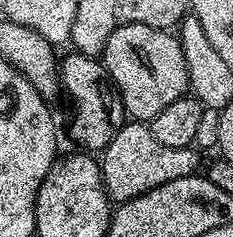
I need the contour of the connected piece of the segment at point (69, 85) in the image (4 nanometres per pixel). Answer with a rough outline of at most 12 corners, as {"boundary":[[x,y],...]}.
{"boundary":[[59,60],[78,149],[100,154],[127,122],[104,63]]}

